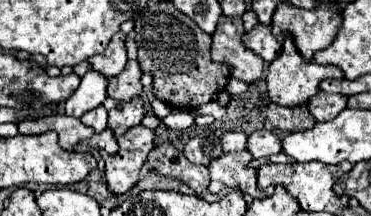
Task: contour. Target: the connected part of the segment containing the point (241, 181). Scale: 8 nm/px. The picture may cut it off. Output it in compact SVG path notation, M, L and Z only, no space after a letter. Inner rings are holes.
M242 150L236 154L222 154L218 160L212 160L208 164L208 170L210 170L208 192L218 194L222 190L236 188L252 198L264 196L264 192L258 190L256 186L256 170L248 168L250 160L252 160L252 154L248 154L248 150Z

